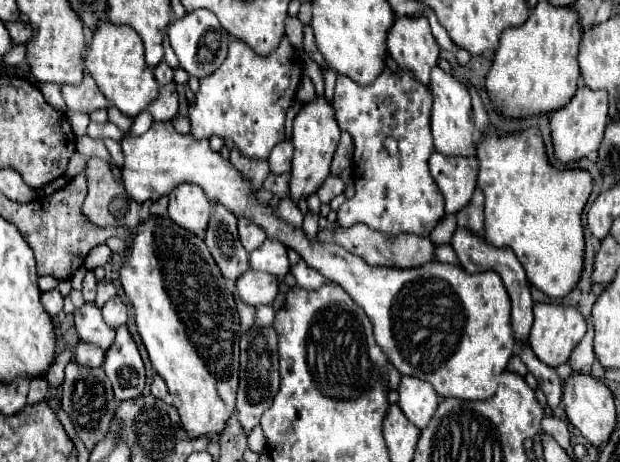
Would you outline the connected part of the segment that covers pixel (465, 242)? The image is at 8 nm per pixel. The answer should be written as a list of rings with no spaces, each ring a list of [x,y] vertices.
[[[460,229],[452,237],[452,247],[462,263],[462,267],[468,273],[480,273],[480,271],[496,271],[502,277],[502,283],[510,295],[512,301],[512,329],[514,329],[514,339],[516,341],[526,341],[530,327],[532,327],[532,297],[530,297],[530,283],[526,281],[524,267],[520,261],[514,257],[514,253],[508,248],[497,248],[489,244],[485,239],[476,237],[474,233],[460,233]]]

